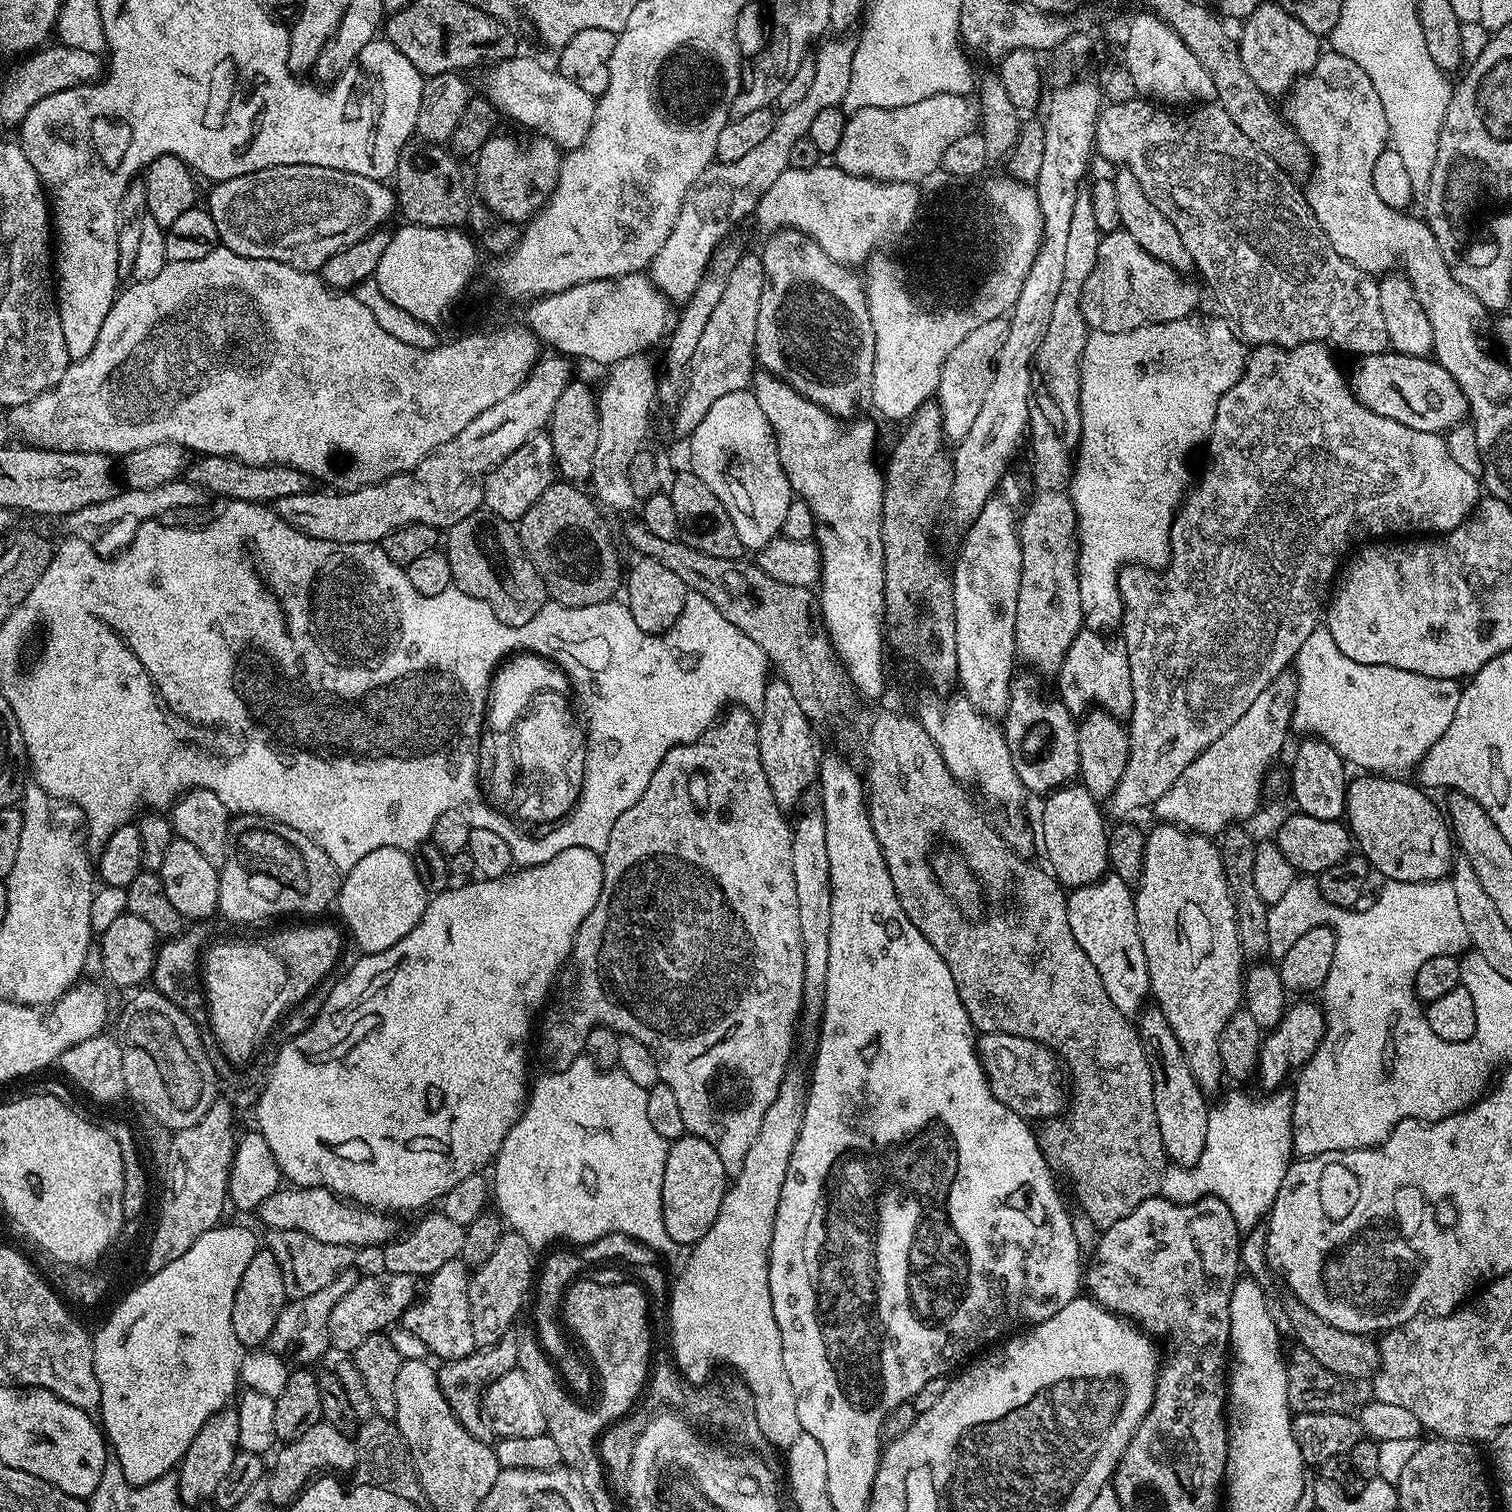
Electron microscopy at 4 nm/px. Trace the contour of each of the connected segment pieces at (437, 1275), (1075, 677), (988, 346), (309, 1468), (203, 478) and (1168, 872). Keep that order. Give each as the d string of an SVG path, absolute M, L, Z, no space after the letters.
M457 1258L438 1266L431 1276L427 1277L422 1295L412 1303L402 1317L402 1327L418 1334L426 1342L429 1353L434 1357L441 1356L441 1361L452 1361L466 1358L478 1348L474 1330L470 1326L470 1294L468 1281L470 1269L463 1260Z
M1081 630L1070 642L1066 658L1054 677L1058 698L1070 710L1073 718L1083 717L1084 713L1096 709L1108 712L1117 718L1128 718L1134 706L1134 686L1130 682L1130 662L1128 651L1123 643L1111 644L1096 632Z
M1007 319L981 320L979 326L970 330L970 334L966 334L966 338L962 338L962 342L950 350L946 362L942 362L934 400L940 406L944 435L949 441L959 442L966 438L966 434L970 434L970 426L990 390L992 368L996 365L998 350L1006 346L1007 333Z
M323 1422L310 1426L310 1430L302 1434L302 1438L287 1441L275 1453L276 1461L273 1464L271 1461L270 1471L266 1476L270 1490L269 1505L287 1506L291 1504L321 1474L351 1473L357 1462L356 1446L357 1443L353 1437L342 1434L342 1430L334 1430L332 1424Z
M233 456L199 457L200 462L193 461L186 468L186 478L191 484L197 484L205 493L225 496L225 501L241 500L251 504L275 502L280 496L302 494L309 491L310 477L285 464L247 464L235 460Z
M1167 822L1155 826L1157 828L1153 832L1147 833L1144 842L1144 872L1134 888L1136 925L1148 963L1150 996L1155 1007L1166 1014L1166 1022L1170 1022L1170 1030L1174 1030L1178 1046L1182 1046L1190 1074L1194 1074L1200 1089L1206 1094L1212 1094L1220 1080L1225 1079L1220 1057L1220 1035L1228 1019L1241 1007L1244 994L1242 969L1246 961L1240 951L1236 911L1230 886L1226 882L1226 870L1222 870L1217 841Z

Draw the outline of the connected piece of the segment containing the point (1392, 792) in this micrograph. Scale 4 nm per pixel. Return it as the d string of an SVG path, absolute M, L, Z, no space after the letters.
M1360 774L1357 780L1352 778L1348 782L1346 823L1359 855L1375 871L1377 868L1385 881L1425 884L1428 880L1445 879L1452 870L1454 836L1449 821L1424 793L1427 791L1413 784L1388 774Z

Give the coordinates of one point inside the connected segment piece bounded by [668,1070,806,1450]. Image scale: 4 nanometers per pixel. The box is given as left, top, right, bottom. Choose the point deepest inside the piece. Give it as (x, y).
(721, 1313)

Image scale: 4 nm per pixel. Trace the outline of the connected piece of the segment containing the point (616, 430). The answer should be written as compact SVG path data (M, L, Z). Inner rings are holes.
M644 354L631 356L611 365L604 385L598 388L598 446L594 449L590 488L605 509L613 508L616 512L624 512L637 503L634 490L630 490L630 461L645 447L652 403L655 405L658 400L658 368L646 357Z

